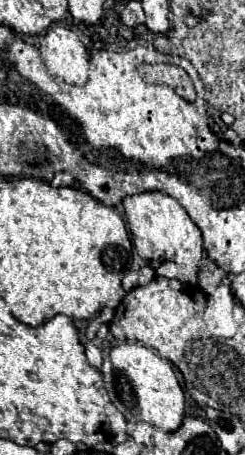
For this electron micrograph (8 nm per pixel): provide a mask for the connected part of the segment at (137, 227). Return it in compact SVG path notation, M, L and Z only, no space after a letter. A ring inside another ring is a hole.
M145 191L145 193L123 197L121 205L129 229L133 233L133 245L139 257L149 261L175 261L183 271L183 281L195 283L197 271L201 269L201 255L203 255L201 233L191 223L191 219L179 205L179 201L161 191Z

